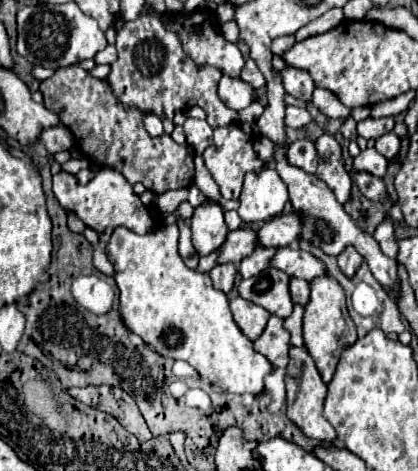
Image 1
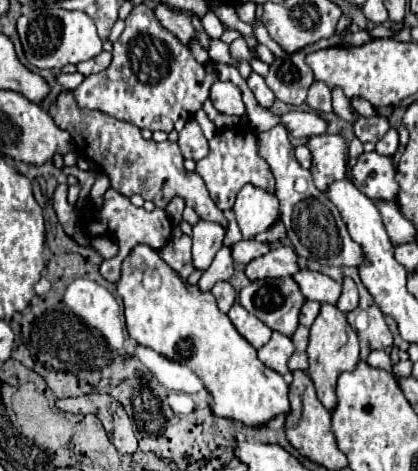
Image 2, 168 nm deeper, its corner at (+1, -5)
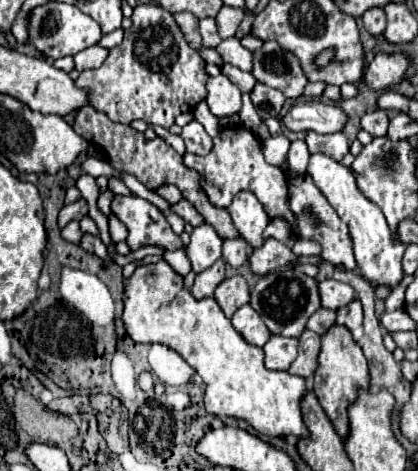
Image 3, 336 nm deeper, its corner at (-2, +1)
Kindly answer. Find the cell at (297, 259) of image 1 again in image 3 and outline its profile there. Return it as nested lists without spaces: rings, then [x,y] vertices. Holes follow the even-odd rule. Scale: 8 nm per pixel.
[[[326,278],[318,282],[318,292],[320,292],[320,300],[324,308],[332,308],[338,310],[340,306],[346,306],[350,300],[356,298],[356,292],[350,284]]]

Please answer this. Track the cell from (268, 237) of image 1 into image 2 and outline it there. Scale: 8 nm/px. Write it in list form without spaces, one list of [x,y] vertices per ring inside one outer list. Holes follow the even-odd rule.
[[[241,240],[233,244],[231,258],[235,264],[249,264],[253,258],[259,258],[271,250],[269,244],[261,244],[257,240]]]

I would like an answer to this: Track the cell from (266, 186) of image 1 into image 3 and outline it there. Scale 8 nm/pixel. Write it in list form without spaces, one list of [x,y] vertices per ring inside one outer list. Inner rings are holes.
[[[238,192],[228,206],[228,212],[234,220],[236,230],[246,238],[254,248],[262,246],[262,232],[270,222],[268,212],[252,192]]]

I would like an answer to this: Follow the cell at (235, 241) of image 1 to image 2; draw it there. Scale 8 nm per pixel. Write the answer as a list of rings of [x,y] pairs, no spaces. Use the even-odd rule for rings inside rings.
[[[221,248],[213,260],[213,264],[203,272],[201,280],[197,282],[199,290],[201,292],[209,292],[217,282],[223,282],[223,280],[229,280],[233,276],[233,270],[235,270],[235,264],[233,264],[233,258],[231,258],[231,248]]]

